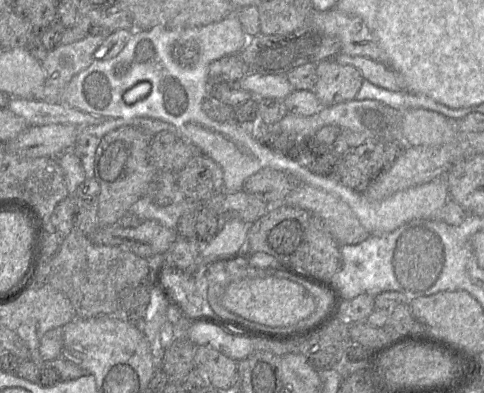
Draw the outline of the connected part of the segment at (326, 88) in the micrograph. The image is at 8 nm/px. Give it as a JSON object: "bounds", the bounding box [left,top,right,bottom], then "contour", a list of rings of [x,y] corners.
{"bounds":[313,60,364,107],"contour":[[[324,60],[317,64],[317,80],[313,91],[325,107],[356,98],[364,78],[350,65],[336,60]]]}

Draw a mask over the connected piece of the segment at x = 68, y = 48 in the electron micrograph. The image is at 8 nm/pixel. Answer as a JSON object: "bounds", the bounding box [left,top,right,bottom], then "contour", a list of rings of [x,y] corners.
{"bounds":[41,31,113,102],"contour":[[[104,31],[70,44],[61,44],[48,52],[41,61],[46,73],[43,101],[60,102],[61,94],[68,82],[95,60],[96,49],[113,31]]]}

